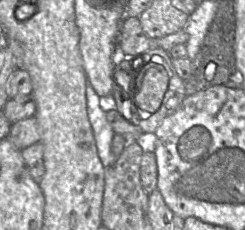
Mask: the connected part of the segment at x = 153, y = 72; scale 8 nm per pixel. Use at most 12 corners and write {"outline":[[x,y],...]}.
{"outline":[[144,64],[136,78],[138,110],[154,113],[168,87],[164,68]]}

